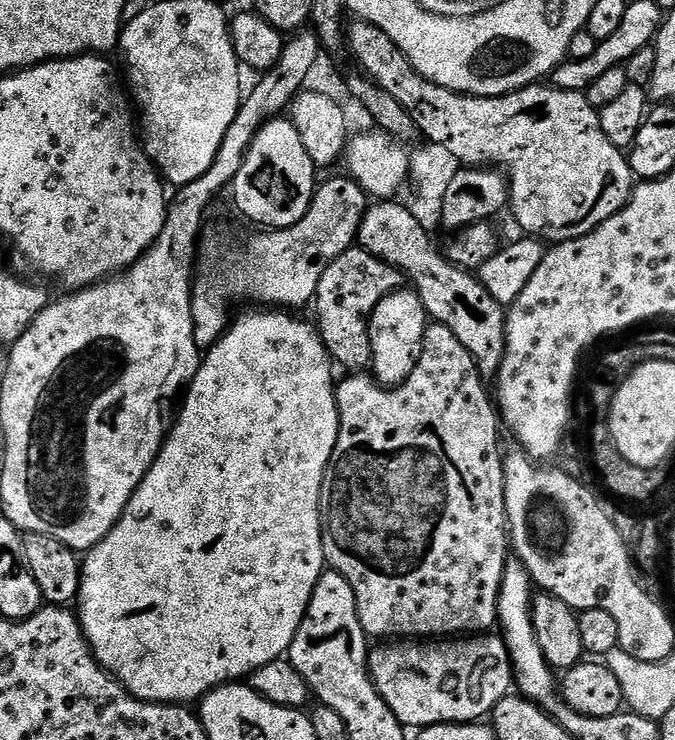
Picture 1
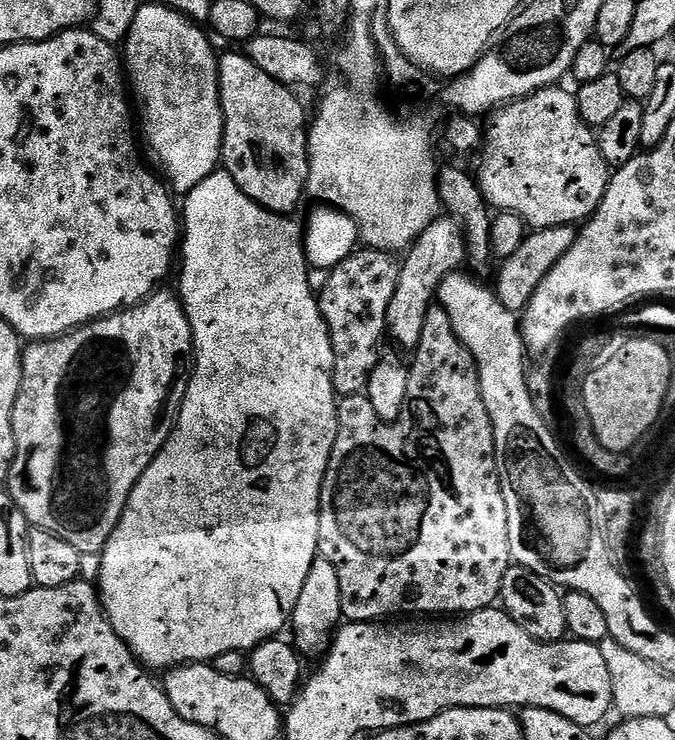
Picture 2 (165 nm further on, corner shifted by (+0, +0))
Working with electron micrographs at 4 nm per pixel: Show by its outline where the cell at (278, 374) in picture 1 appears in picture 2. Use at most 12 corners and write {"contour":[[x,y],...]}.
{"contour":[[183,197],[194,367],[98,579],[145,669],[251,653],[318,559],[301,225]]}

